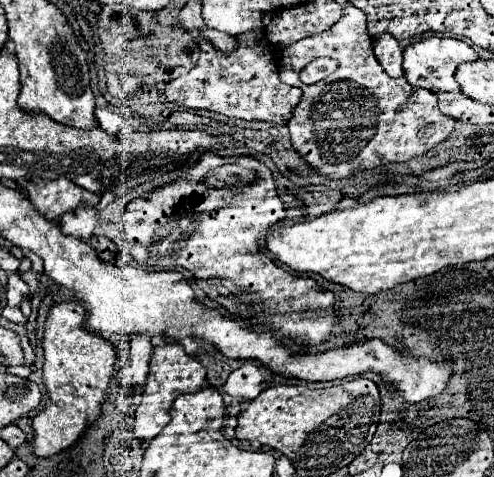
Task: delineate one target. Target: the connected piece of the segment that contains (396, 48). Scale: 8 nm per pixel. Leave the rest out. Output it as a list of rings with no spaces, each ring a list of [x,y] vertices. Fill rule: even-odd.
[[[383,34],[379,38],[373,38],[373,50],[375,50],[375,56],[379,60],[379,64],[383,66],[383,70],[391,76],[391,78],[397,78],[397,76],[403,76],[403,70],[401,70],[401,62],[403,62],[403,56],[401,56],[401,46],[397,44],[397,40],[389,34]]]

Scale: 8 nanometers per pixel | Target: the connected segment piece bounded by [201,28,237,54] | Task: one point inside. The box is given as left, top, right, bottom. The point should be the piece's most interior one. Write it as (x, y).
(225, 44)

